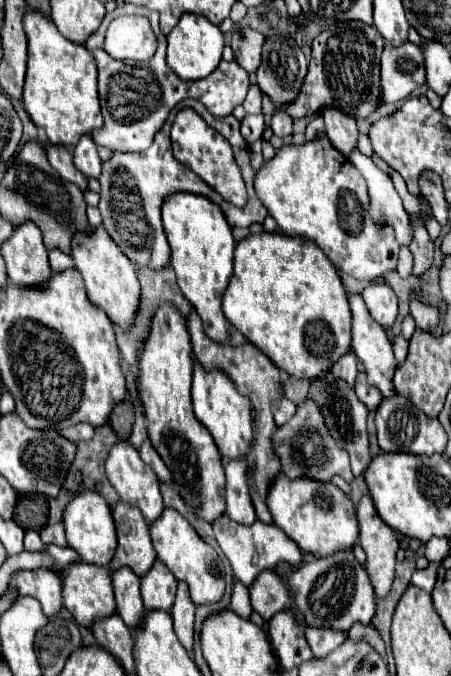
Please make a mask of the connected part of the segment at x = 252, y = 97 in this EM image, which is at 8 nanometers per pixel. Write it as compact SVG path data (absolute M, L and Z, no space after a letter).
M256 83L250 85L250 91L244 101L244 109L246 113L262 113L262 99L260 99L260 89Z

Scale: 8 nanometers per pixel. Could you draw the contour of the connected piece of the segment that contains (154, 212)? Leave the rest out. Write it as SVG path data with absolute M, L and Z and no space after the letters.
M186 99L186 107L192 107L200 115L204 115L206 123L212 123L212 127L218 133L222 133L228 141L232 141L232 145L236 145L238 165L242 169L242 177L248 187L248 203L244 209L228 205L228 201L224 201L214 189L210 189L192 169L178 163L176 157L172 155L172 143L170 143L172 119L166 121L166 125L160 129L160 133L156 133L154 143L146 151L138 151L138 153L116 151L116 153L112 153L112 157L102 163L102 173L98 177L98 181L100 181L98 209L102 213L102 225L108 231L108 235L114 239L114 243L120 247L120 251L130 261L134 261L134 265L138 265L138 267L160 269L170 263L170 245L166 241L166 235L162 229L162 219L160 219L160 205L162 205L164 197L170 193L190 191L190 193L204 195L204 197L216 201L216 205L220 205L220 209L224 211L224 215L232 227L250 227L252 223L262 223L268 215L262 201L254 193L254 185L252 185L254 169L250 167L248 143L244 141L244 137L240 133L240 121L234 115L214 117L206 111L204 105L200 105L200 101L194 101L194 99Z

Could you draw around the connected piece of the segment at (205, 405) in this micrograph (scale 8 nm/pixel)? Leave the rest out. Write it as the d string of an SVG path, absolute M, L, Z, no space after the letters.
M194 361L194 377L192 377L192 405L194 415L200 423L212 433L222 455L230 459L244 457L248 453L248 445L252 441L252 405L248 397L242 397L230 381L230 377L222 369L204 369L202 363Z

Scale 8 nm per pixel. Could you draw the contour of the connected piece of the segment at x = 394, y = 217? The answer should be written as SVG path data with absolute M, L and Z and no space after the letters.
M352 149L352 153L348 155L350 163L360 171L360 175L366 181L368 187L368 195L370 195L370 215L376 221L386 221L394 233L400 245L408 245L412 231L410 231L410 215L404 211L402 201L390 181L390 177L378 169L370 157L366 157L364 153L360 153L358 149Z

